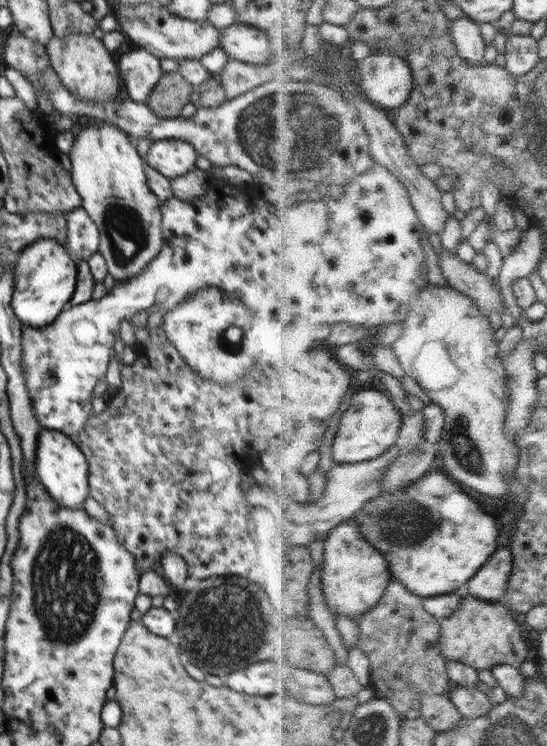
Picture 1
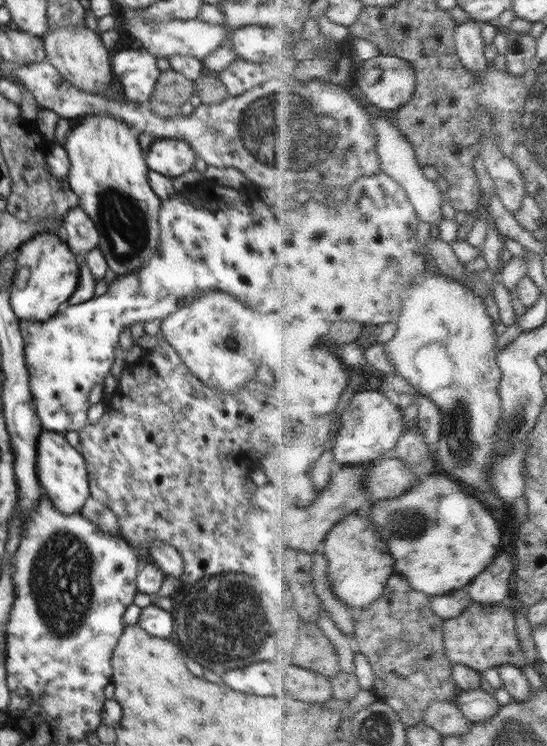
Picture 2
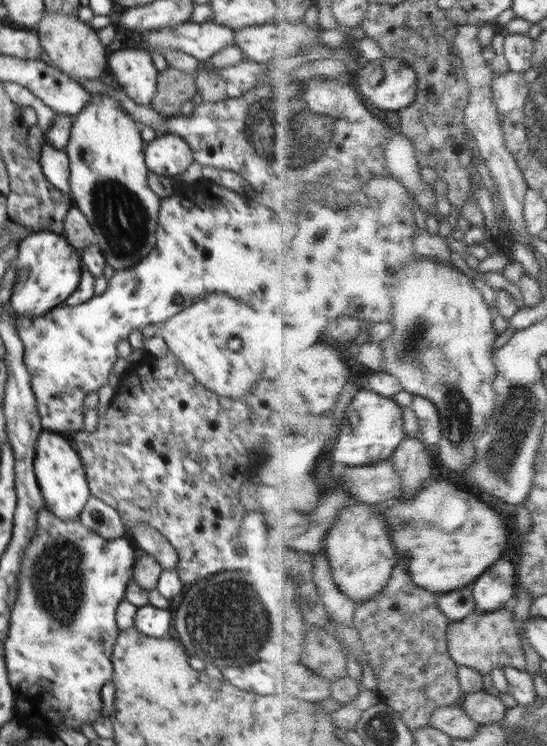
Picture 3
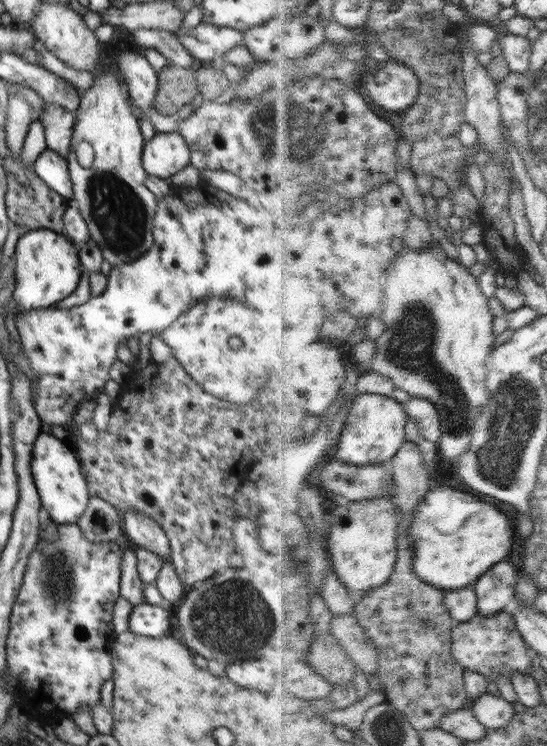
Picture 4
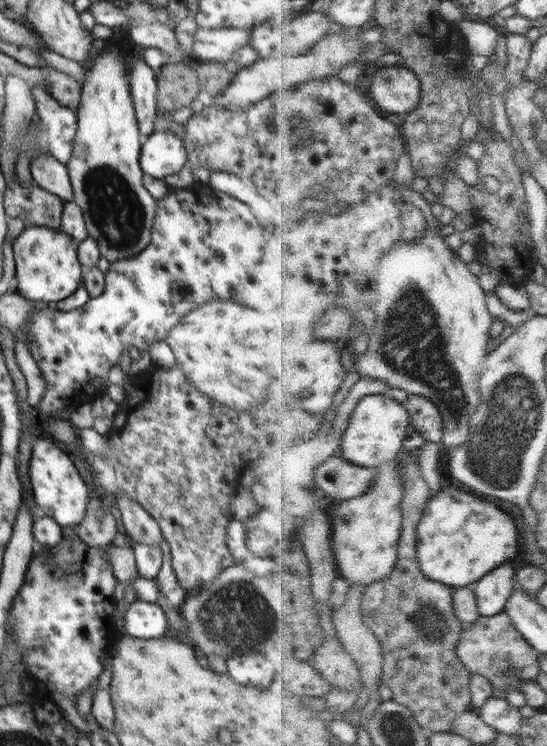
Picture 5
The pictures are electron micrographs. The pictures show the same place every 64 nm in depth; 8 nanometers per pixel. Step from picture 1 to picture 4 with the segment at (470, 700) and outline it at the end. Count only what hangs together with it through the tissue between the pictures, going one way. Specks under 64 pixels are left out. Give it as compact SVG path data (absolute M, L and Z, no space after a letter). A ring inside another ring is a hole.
M486 693L470 706L482 724L490 729L507 729L515 717L516 708L501 695Z

